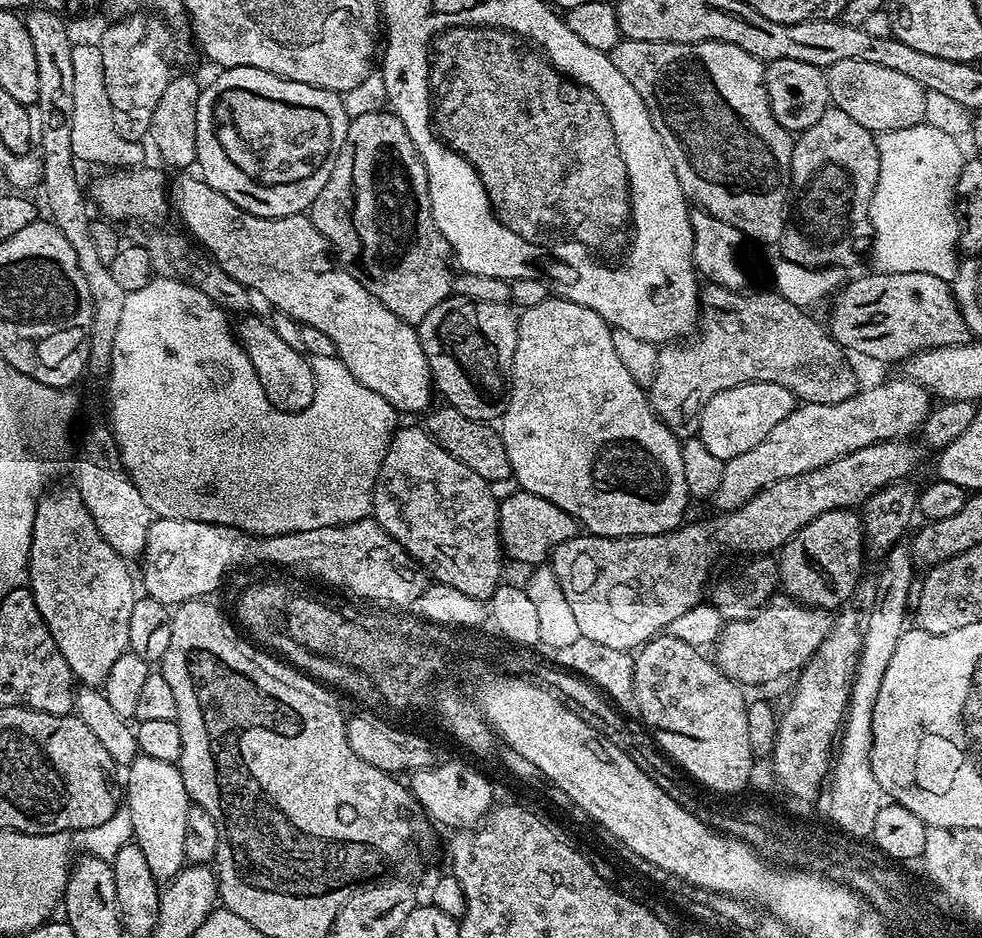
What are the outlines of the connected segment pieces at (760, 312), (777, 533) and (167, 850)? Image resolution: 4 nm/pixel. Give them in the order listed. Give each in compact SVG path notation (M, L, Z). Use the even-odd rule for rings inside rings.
M775 290L747 292L729 312L705 311L698 321L694 338L663 345L657 351L656 373L652 387L647 389L648 400L656 417L681 442L691 440L699 433L700 415L706 402L710 402L714 394L734 386L770 382L786 386L786 390L790 390L797 401L806 404L843 402L858 391L856 372L847 360L849 357L825 325L823 328L814 317L807 316L809 313L803 307L788 302Z
M907 439L880 441L877 444L866 446L864 449L854 450L852 453L846 454L844 457L838 458L829 464L822 466L820 469L810 470L809 473L795 474L794 477L782 478L780 481L774 482L772 485L766 486L760 492L753 494L749 500L745 501L740 508L732 511L725 511L723 514L716 514L713 520L704 520L701 524L688 524L676 529L675 532L663 532L657 536L593 536L591 534L581 534L570 538L566 542L559 544L553 550L550 557L550 567L552 573L558 578L558 586L562 586L562 594L566 594L566 602L570 602L570 607L574 613L574 619L578 622L578 630L580 635L590 638L591 641L598 642L599 645L610 646L611 649L622 650L631 653L633 650L639 649L641 644L652 639L665 631L668 623L674 621L674 618L681 617L686 610L701 603L706 596L706 585L709 583L708 571L712 568L712 560L719 558L723 552L748 552L744 554L772 554L784 547L785 542L791 538L798 530L802 530L802 526L806 526L814 518L818 518L818 514L829 512L835 508L855 509L857 506L863 505L864 501L877 492L879 488L886 484L891 484L894 480L902 480L911 477L912 463L916 460L916 452L908 445Z
M147 754L137 755L127 765L128 801L126 807L132 823L132 840L146 854L146 862L157 881L168 882L184 868L186 846L186 818L190 801L182 782L182 774L176 764Z

